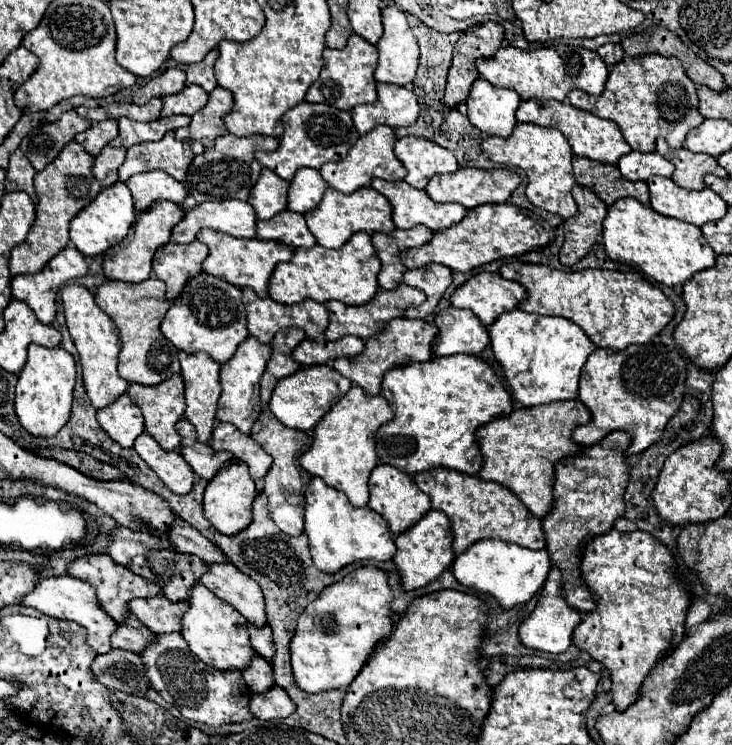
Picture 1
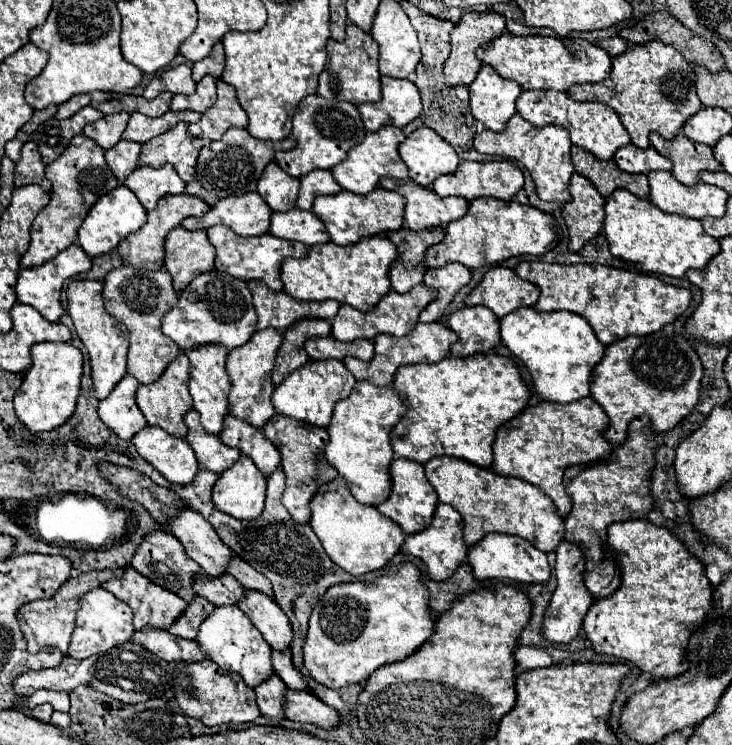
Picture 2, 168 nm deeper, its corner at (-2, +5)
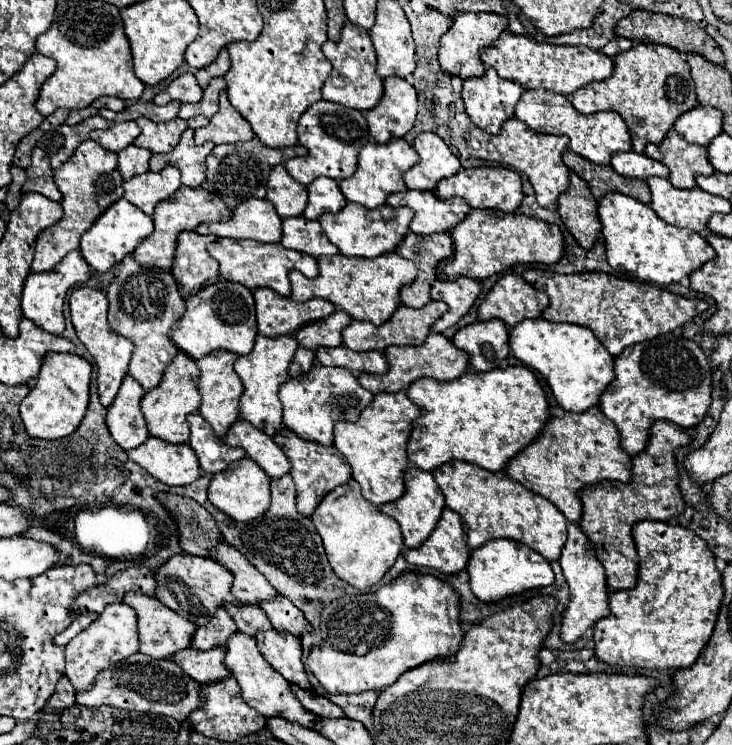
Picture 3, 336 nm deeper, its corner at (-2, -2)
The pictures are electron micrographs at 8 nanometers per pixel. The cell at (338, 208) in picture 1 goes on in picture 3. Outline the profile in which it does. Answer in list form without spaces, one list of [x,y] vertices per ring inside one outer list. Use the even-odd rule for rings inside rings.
[[[346,203],[340,213],[324,213],[318,221],[328,235],[328,239],[340,249],[346,257],[378,257],[382,253],[394,251],[396,245],[408,233],[408,225],[414,217],[410,207],[390,207],[380,205],[376,209],[366,209],[356,203]]]

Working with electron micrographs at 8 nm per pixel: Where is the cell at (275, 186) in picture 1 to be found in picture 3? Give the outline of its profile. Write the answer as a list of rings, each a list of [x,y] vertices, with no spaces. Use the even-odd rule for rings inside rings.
[[[284,165],[274,167],[266,185],[266,199],[276,207],[280,219],[302,215],[308,203],[308,191],[302,183],[294,181]]]

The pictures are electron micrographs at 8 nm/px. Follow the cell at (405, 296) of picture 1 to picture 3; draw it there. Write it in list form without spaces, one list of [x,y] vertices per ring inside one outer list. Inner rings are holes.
[[[428,301],[424,307],[420,309],[412,309],[412,307],[404,307],[400,305],[394,315],[382,323],[382,325],[372,325],[368,321],[350,321],[350,325],[346,325],[342,329],[342,341],[348,349],[352,351],[384,351],[390,345],[420,345],[424,343],[426,335],[430,333],[430,325],[448,311],[448,305],[444,301]]]

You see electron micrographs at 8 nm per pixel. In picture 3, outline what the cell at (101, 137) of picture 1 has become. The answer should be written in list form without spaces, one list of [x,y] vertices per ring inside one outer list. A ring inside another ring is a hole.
[[[122,121],[122,123],[112,123],[108,129],[92,131],[90,139],[100,143],[102,147],[106,147],[108,151],[118,153],[120,149],[128,147],[136,139],[138,133],[140,133],[140,129],[134,121]]]

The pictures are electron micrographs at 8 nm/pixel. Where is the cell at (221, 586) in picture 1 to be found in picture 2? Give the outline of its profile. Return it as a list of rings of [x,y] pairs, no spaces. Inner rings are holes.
[[[246,590],[246,598],[238,604],[238,608],[246,612],[250,622],[262,632],[264,640],[272,648],[276,648],[278,652],[290,648],[294,632],[288,616],[280,612],[280,606],[276,602],[268,600],[268,596],[260,592]]]

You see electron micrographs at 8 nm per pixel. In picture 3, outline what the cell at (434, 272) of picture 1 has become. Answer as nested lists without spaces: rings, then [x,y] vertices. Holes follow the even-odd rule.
[[[460,277],[454,281],[436,281],[432,285],[432,299],[440,299],[448,305],[448,313],[440,317],[434,325],[434,333],[442,333],[444,329],[458,323],[458,319],[468,313],[468,309],[474,305],[476,297],[480,295],[480,283],[476,279]]]

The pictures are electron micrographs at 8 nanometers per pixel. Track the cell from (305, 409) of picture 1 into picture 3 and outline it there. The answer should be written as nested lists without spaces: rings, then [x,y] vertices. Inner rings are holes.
[[[314,365],[306,375],[286,381],[280,387],[278,397],[282,401],[282,421],[290,431],[300,435],[302,439],[330,445],[334,441],[332,435],[334,423],[356,421],[374,395],[364,387],[360,387],[360,383],[350,371],[340,367]]]

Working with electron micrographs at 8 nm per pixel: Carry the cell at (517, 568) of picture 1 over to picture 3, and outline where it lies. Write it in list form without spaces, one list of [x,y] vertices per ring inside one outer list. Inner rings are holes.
[[[492,539],[486,545],[474,549],[470,553],[470,561],[466,567],[468,575],[470,575],[470,587],[472,593],[480,599],[480,601],[498,601],[506,595],[516,595],[522,593],[526,589],[534,589],[534,587],[546,587],[554,581],[554,573],[550,563],[536,551],[532,551],[530,547],[524,547],[522,543],[514,541],[514,539]]]

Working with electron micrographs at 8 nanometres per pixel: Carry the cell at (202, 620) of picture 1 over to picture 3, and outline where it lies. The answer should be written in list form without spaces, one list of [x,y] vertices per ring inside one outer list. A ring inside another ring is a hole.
[[[236,631],[228,643],[226,643],[226,669],[236,677],[240,689],[242,689],[242,699],[254,707],[260,715],[264,717],[274,717],[280,715],[288,721],[300,723],[302,727],[310,727],[312,729],[312,713],[306,711],[298,699],[294,697],[294,693],[288,687],[288,681],[270,665],[266,663],[264,655],[260,655],[260,649],[256,647],[256,639],[250,635],[240,635],[240,631]]]

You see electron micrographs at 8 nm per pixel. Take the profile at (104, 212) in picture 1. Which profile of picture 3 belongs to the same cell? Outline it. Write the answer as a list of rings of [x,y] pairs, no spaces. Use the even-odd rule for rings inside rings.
[[[118,199],[96,219],[96,223],[86,231],[86,235],[82,235],[80,253],[90,263],[90,267],[104,273],[112,265],[120,263],[126,255],[130,255],[140,245],[140,241],[148,237],[152,231],[154,231],[154,223],[148,215],[136,211],[136,207],[132,207],[132,203],[128,203],[126,199]]]

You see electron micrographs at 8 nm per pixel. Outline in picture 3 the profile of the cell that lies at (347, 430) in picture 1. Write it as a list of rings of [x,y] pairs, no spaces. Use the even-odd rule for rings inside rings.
[[[406,391],[378,393],[356,423],[340,421],[334,427],[334,447],[350,463],[352,479],[360,483],[362,495],[376,507],[396,501],[404,493],[402,473],[408,467],[406,443],[410,437],[412,421],[418,415],[420,409],[408,399]]]

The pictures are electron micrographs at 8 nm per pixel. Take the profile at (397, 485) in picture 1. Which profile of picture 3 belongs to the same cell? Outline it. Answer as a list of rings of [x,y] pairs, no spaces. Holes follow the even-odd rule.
[[[416,467],[404,471],[404,485],[406,485],[406,491],[404,491],[404,495],[400,499],[396,499],[392,503],[384,503],[378,509],[384,515],[388,515],[388,517],[392,517],[392,519],[398,521],[398,525],[402,529],[402,535],[404,535],[404,545],[408,549],[412,549],[412,547],[422,545],[428,539],[428,535],[432,533],[434,525],[438,523],[440,513],[444,509],[444,495],[442,495],[440,487],[436,485],[432,473],[416,469]]]

